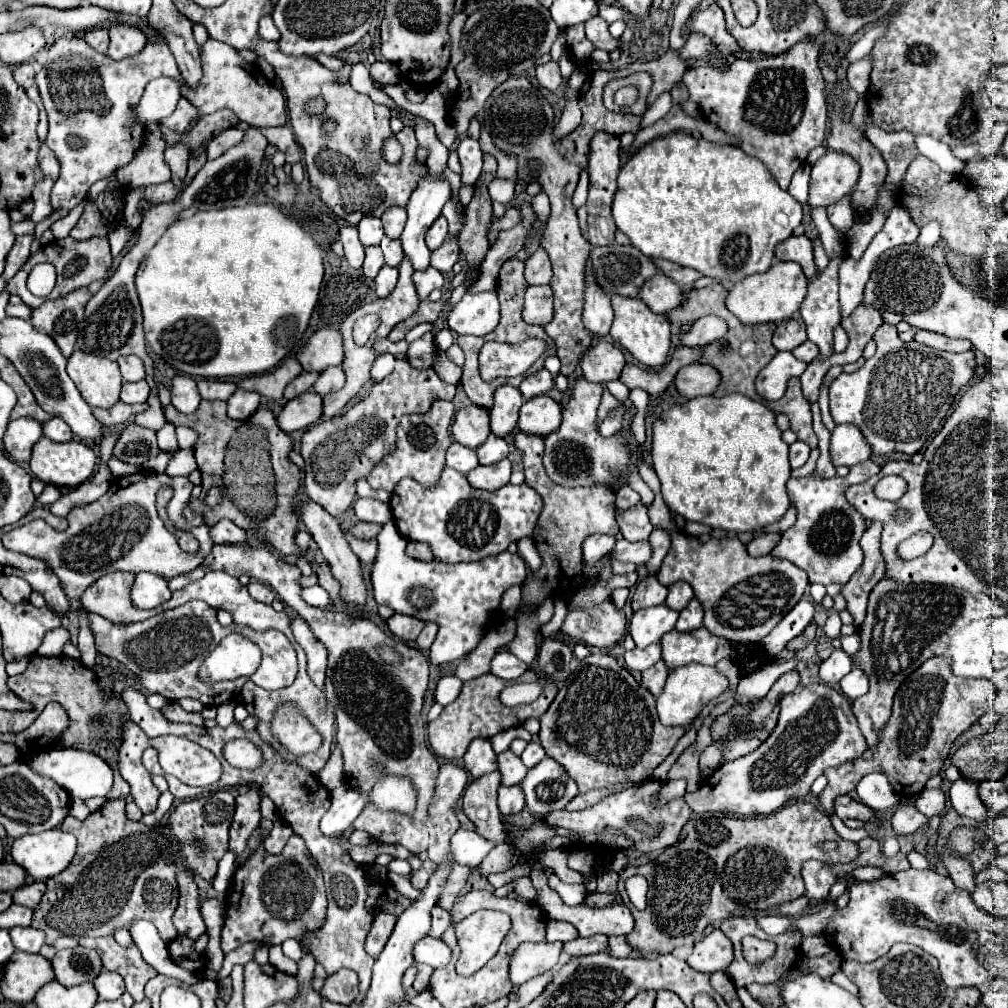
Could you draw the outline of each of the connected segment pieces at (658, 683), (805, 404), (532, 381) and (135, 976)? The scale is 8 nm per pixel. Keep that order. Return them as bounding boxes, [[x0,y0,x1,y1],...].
[[642,660,668,698],[766,378,818,448],[520,368,554,400],[80,938,156,1002]]

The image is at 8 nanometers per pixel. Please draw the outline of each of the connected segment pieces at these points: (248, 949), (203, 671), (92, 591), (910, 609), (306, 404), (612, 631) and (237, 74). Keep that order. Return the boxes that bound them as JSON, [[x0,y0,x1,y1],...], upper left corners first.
[[206,942,256,982],[200,636,260,684],[82,572,154,624],[852,578,974,748],[276,390,322,432],[562,600,626,648],[182,38,286,128]]

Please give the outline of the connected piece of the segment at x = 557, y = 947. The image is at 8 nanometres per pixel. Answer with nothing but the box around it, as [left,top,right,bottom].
[510,942,562,986]

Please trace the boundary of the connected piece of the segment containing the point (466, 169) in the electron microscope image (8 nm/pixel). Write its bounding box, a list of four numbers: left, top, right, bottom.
[458,138,482,184]

